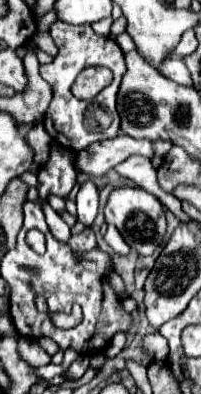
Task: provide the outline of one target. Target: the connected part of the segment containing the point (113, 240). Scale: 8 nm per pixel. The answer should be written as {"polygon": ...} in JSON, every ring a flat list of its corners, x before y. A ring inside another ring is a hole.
{"polygon":[[109,226,105,232,105,242,119,254,129,254,129,246,125,244,125,240,121,238,121,234,117,232,115,226]]}

